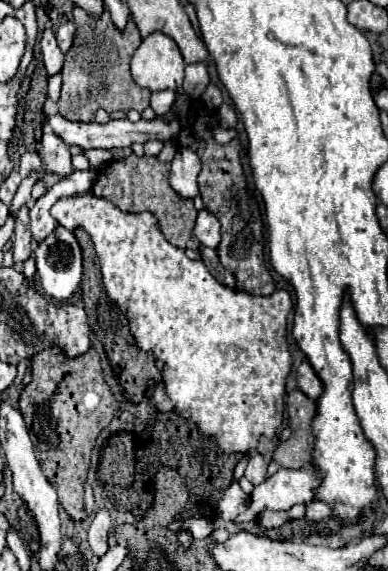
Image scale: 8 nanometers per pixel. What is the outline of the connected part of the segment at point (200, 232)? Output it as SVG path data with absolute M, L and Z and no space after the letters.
M201 209L199 215L197 215L197 225L195 225L193 233L203 245L215 249L221 241L221 223L211 211Z

